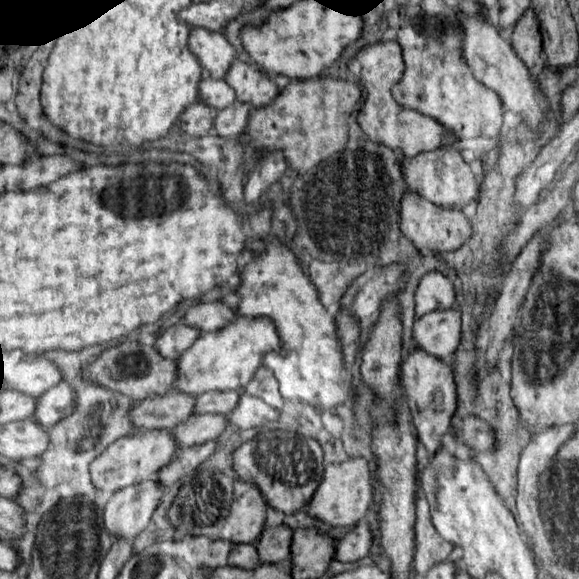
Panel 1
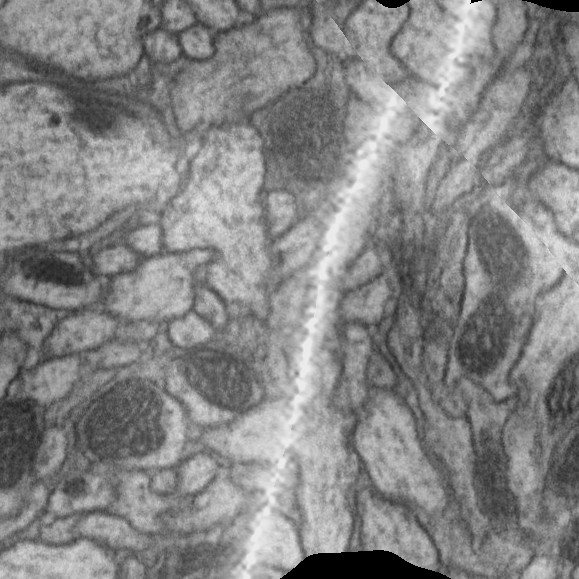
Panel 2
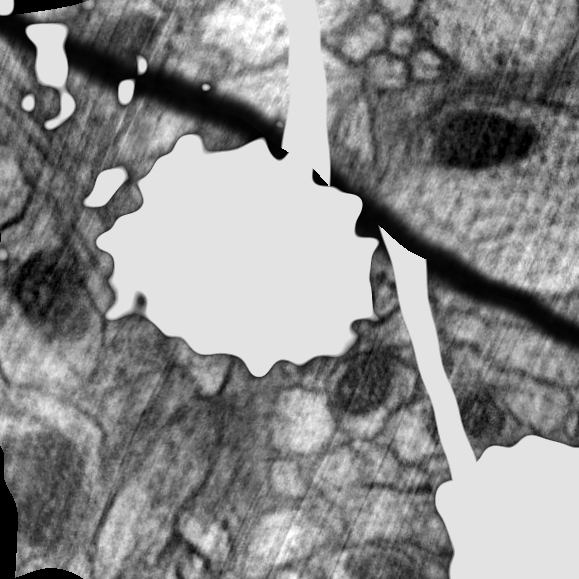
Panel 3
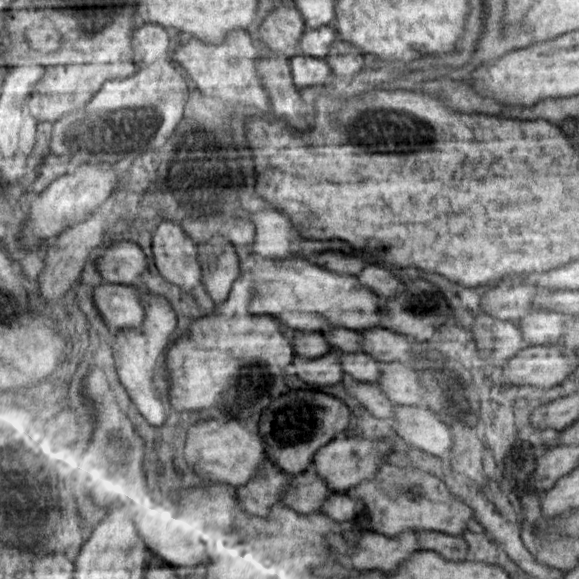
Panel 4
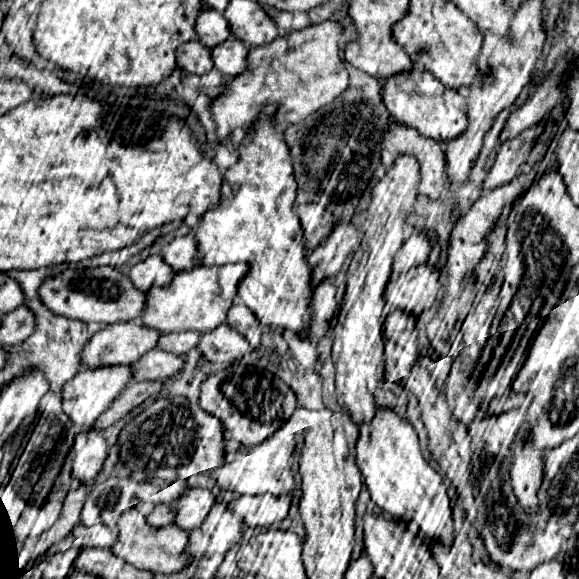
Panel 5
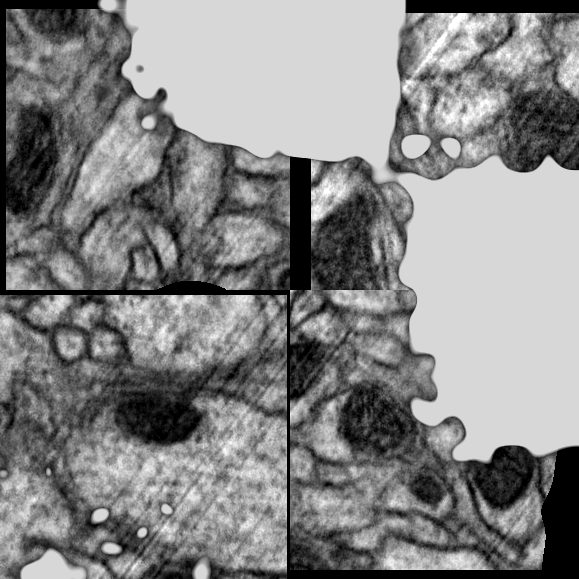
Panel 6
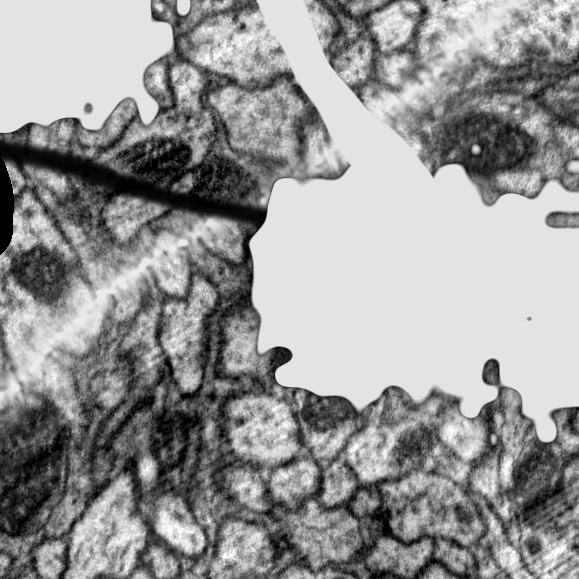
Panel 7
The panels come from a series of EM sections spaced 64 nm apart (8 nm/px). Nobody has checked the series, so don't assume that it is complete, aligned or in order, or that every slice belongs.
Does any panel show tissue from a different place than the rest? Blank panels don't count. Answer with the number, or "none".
none

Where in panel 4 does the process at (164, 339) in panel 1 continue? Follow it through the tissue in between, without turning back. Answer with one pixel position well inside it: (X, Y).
(386, 286)

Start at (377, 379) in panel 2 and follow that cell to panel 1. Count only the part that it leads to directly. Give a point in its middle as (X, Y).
(475, 436)

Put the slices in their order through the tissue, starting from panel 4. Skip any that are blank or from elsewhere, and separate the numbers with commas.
4, 7, 3, 1, 6, 5, 2

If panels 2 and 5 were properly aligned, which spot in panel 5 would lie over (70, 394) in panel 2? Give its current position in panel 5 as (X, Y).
(101, 408)

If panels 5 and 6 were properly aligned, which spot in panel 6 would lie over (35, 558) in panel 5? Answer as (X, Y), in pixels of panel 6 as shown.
(497, 555)

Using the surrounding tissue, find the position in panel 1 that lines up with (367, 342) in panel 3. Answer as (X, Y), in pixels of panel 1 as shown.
(287, 422)

